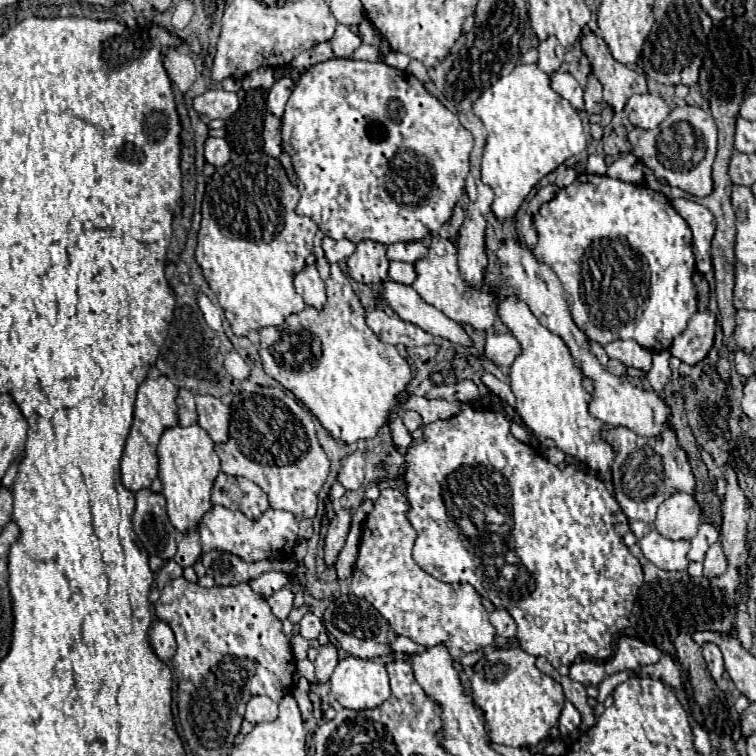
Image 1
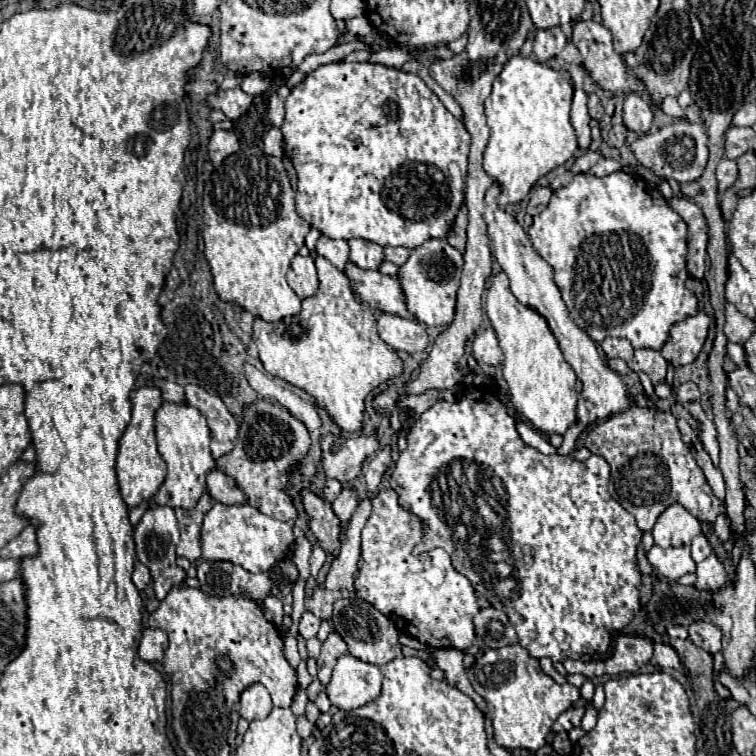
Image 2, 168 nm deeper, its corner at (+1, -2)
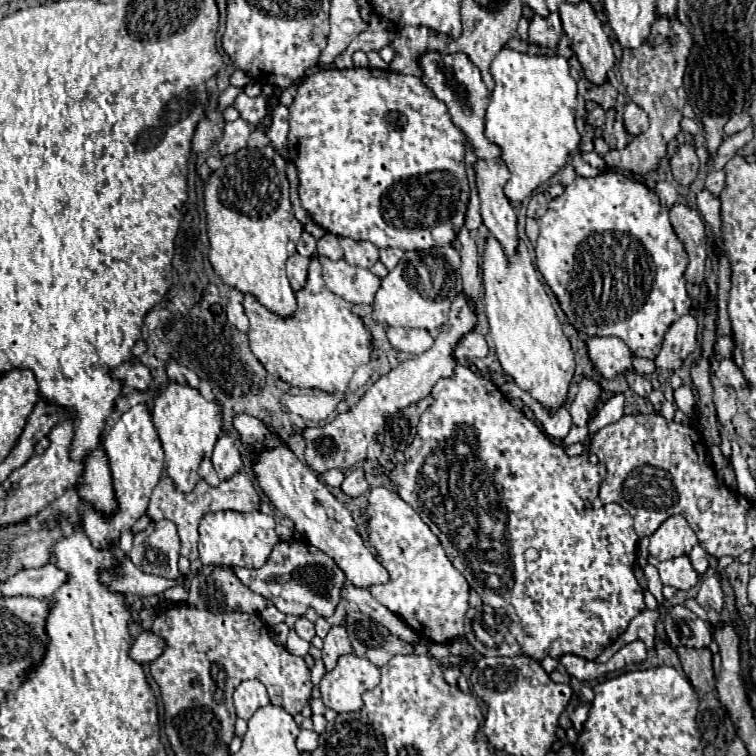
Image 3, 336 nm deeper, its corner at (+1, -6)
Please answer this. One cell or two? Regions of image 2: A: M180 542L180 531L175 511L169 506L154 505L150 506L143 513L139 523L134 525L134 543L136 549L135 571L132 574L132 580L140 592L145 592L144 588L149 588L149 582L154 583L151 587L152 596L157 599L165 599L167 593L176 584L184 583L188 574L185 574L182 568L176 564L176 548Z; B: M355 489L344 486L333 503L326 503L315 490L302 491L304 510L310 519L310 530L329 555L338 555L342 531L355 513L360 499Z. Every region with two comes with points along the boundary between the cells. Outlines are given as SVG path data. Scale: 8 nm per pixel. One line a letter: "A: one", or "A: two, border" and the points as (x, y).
A: two, border (136, 559), (150, 571), (152, 579)
B: two, border (330, 503), (336, 517), (342, 530)

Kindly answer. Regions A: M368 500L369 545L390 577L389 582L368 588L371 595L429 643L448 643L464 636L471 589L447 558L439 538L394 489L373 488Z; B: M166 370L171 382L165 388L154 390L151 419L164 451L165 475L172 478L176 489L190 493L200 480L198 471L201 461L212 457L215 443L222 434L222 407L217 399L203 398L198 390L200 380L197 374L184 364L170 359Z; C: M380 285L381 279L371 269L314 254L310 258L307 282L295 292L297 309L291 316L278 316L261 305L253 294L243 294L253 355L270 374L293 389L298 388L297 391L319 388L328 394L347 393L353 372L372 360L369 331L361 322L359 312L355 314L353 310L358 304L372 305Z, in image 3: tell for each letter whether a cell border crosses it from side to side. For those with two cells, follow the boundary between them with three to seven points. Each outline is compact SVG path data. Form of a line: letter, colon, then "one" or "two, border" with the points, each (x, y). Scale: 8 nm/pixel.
A: one
B: two, border (171, 381), (187, 383), (198, 388)
C: two, border (320, 257), (324, 285), (355, 307)

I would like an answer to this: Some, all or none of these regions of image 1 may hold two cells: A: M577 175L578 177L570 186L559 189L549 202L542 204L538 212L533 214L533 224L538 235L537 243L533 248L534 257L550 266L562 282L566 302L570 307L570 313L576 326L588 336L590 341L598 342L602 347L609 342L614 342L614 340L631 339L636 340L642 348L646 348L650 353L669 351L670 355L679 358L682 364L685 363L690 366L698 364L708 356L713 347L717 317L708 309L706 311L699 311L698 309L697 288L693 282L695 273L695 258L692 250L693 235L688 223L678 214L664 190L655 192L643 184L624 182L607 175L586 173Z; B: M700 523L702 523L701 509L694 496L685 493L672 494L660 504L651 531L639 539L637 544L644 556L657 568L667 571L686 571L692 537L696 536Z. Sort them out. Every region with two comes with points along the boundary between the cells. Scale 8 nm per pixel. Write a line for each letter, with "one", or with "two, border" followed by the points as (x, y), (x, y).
A: two, border (698, 311), (689, 318), (686, 326), (671, 342), (669, 350)
B: two, border (653, 525), (665, 537), (690, 541)

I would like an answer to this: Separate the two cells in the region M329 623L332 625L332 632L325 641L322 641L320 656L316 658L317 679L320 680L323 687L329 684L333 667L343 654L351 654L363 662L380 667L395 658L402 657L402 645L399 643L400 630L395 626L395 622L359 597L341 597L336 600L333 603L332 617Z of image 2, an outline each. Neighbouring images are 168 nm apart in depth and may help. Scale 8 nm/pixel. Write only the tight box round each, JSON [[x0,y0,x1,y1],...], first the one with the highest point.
[[329,597,402,667],[316,631,348,687]]

